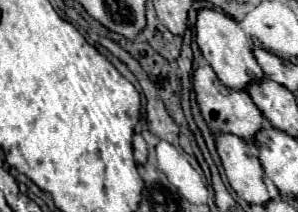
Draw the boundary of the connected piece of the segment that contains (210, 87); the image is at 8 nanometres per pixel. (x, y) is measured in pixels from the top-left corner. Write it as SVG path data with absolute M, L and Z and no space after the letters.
M201 65L201 67L195 69L193 89L195 89L195 97L197 97L197 103L199 103L201 115L203 115L205 123L209 125L211 131L233 133L233 135L247 141L247 139L253 139L253 135L255 135L255 131L259 131L259 127L263 127L263 123L265 123L263 113L255 107L249 93L235 91L235 89L223 85L209 65Z

